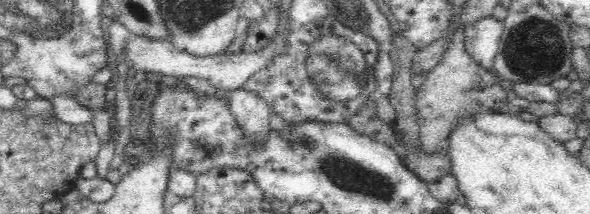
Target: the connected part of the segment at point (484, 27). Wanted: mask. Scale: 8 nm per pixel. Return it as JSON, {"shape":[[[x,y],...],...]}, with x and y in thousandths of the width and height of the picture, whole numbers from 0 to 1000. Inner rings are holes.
{"shape":[[[836,75],[815,84],[790,121],[786,154],[790,238],[802,266],[802,285],[834,332],[853,154],[853,98],[841,93]]]}

